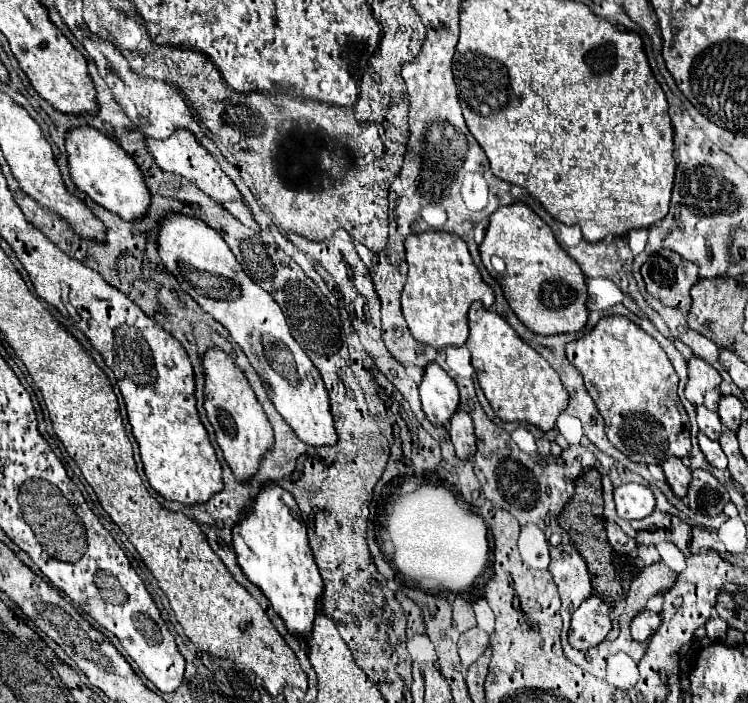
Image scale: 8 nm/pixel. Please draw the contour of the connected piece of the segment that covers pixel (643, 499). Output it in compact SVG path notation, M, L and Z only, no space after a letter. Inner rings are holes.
M627 483L615 489L615 507L617 507L617 515L627 521L643 519L653 513L655 497L653 491L645 485Z

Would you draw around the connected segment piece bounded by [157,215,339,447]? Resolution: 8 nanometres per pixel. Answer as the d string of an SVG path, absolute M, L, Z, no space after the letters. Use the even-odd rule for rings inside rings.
M171 215L161 221L157 243L167 271L177 277L179 285L203 307L203 311L215 317L243 349L261 381L269 387L267 393L271 403L293 433L311 447L335 445L339 435L335 433L329 393L319 369L315 369L299 343L293 343L293 335L281 307L265 289L247 277L223 237L219 237L219 233L207 227L201 219Z

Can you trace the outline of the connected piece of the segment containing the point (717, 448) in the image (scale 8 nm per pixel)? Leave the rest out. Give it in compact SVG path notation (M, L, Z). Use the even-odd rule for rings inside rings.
M699 433L697 439L699 439L701 451L705 453L707 461L709 461L713 467L717 467L717 469L727 469L727 457L725 457L719 441L711 441L711 439L707 439L703 433Z

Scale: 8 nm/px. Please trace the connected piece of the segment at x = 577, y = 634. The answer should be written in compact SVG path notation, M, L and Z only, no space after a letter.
M591 595L581 603L581 607L571 617L569 643L575 649L585 651L601 643L609 631L611 631L609 605L599 595Z

